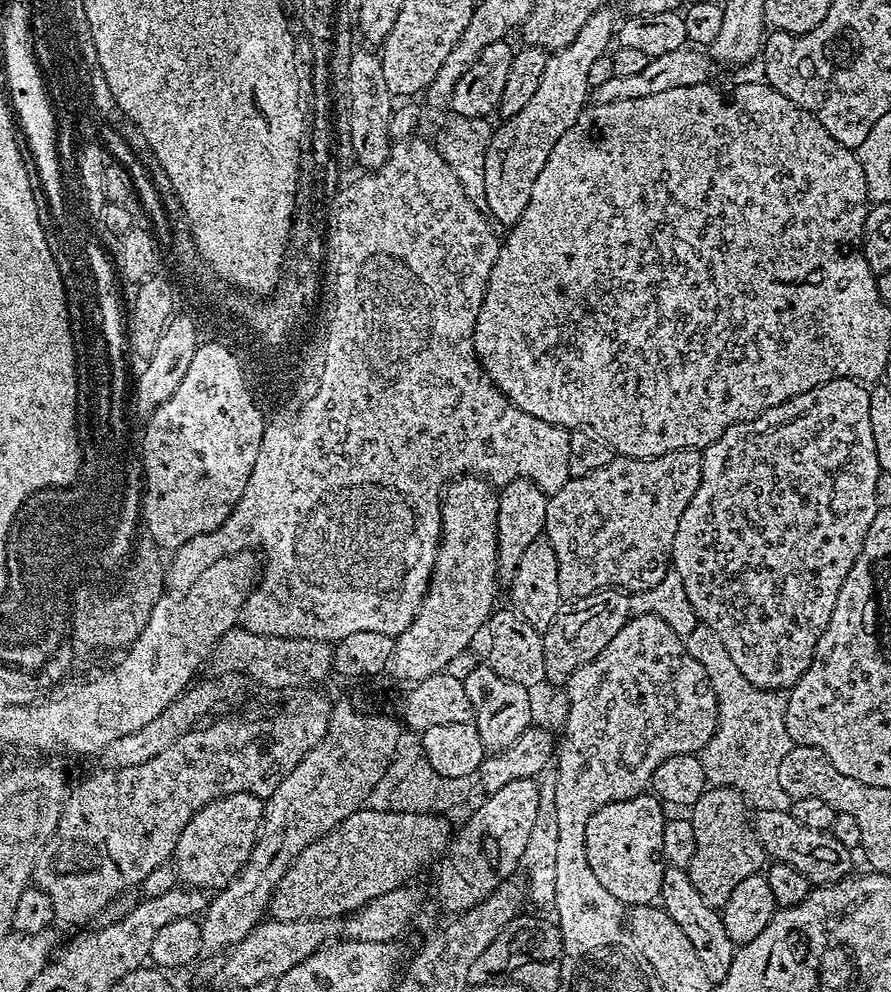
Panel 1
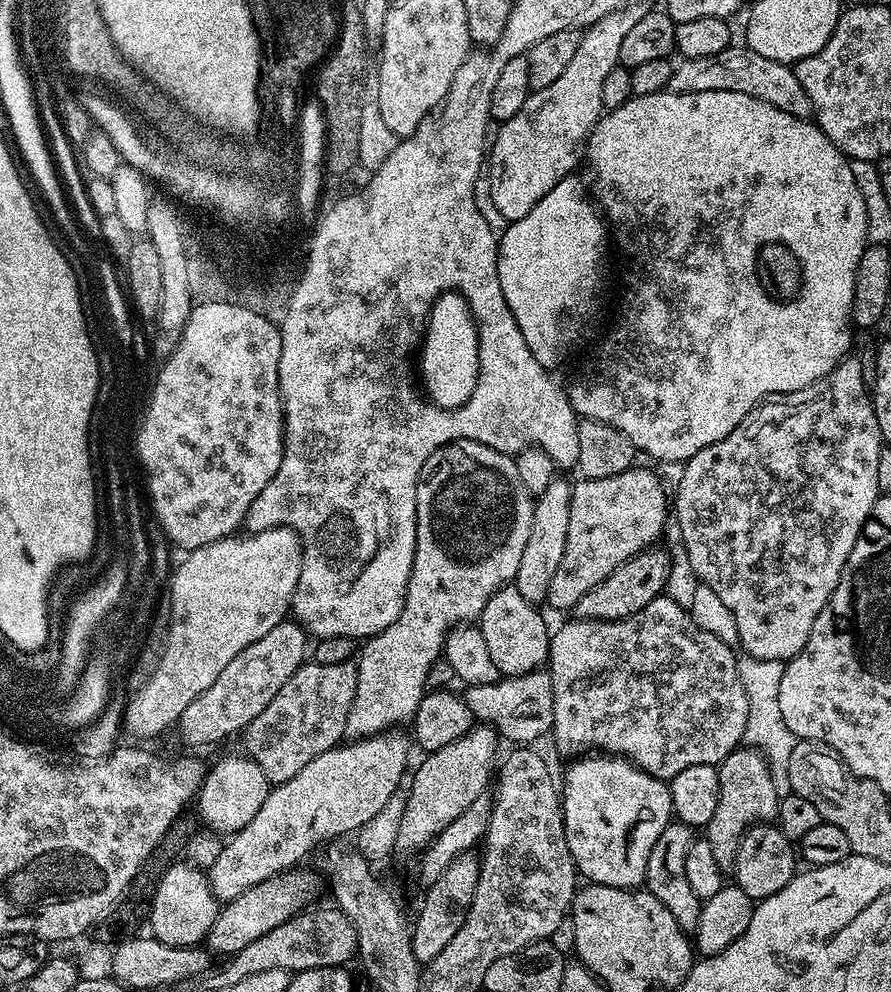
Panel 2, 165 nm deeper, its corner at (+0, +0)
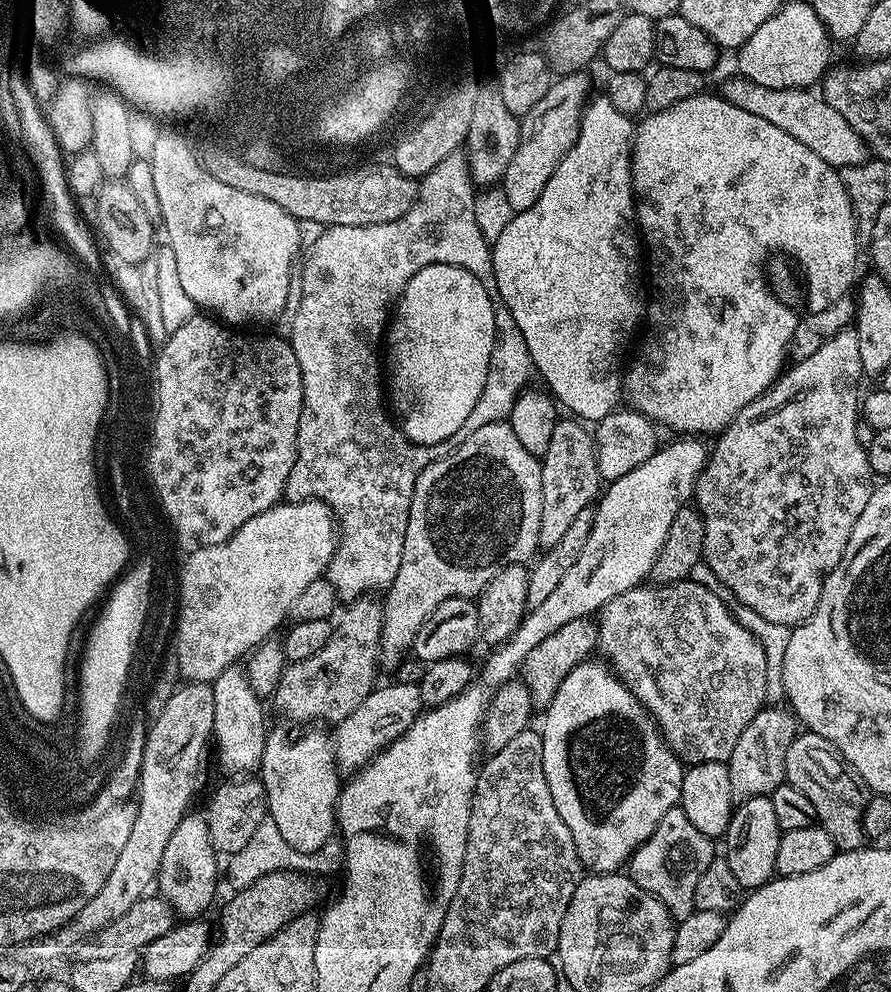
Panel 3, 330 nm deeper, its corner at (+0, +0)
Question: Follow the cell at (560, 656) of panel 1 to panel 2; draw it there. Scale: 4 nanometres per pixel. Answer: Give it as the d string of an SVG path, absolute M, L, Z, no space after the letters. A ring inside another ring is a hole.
M653 546L622 562L622 566L598 582L598 586L586 590L586 594L578 598L575 615L581 620L625 620L627 616L638 614L642 606L650 606L650 602L654 602L663 593L671 561L672 557L663 547Z

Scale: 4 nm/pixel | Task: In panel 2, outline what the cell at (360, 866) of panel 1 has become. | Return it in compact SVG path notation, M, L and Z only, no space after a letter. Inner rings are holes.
M297 866L266 882L258 882L258 886L250 886L246 894L238 894L238 898L227 901L221 907L214 926L208 932L206 947L209 953L220 958L227 958L242 950L242 946L250 946L250 942L262 938L274 926L282 926L291 916L297 916L313 903L312 895L320 888L320 880L304 866Z

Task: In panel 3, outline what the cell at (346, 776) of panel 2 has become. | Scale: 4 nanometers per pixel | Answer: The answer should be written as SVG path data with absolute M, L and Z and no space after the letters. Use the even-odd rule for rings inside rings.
M389 682L385 688L373 687L371 694L364 699L362 706L354 710L334 728L336 763L345 773L352 774L365 768L379 752L383 752L414 726L425 707L419 684L402 685ZM348 771L348 772L347 772Z

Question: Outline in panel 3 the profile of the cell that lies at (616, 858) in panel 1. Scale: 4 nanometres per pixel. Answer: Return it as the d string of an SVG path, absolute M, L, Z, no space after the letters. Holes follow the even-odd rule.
M589 658L574 666L543 716L542 770L546 770L546 786L550 786L558 818L566 822L570 838L574 838L581 865L596 874L623 869L638 846L654 834L658 822L679 805L685 765L672 753L646 706L603 659Z

